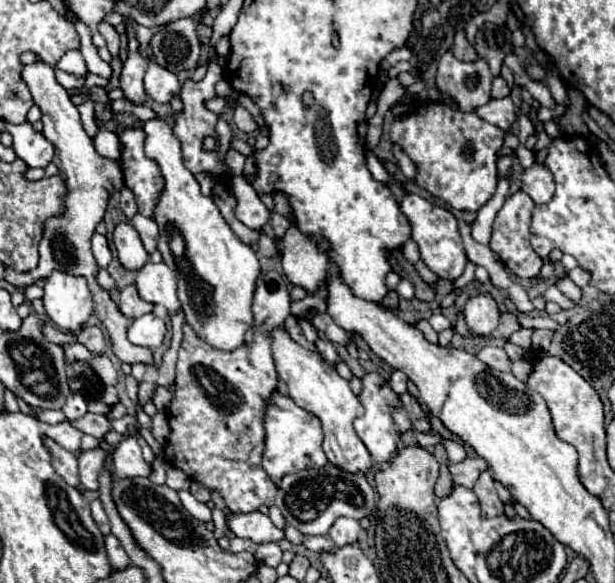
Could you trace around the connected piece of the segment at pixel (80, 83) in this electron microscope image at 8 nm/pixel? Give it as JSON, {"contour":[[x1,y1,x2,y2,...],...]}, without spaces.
{"contour":[[56,70,54,74,56,74,56,80,58,80,66,90,84,87,84,78,76,78,76,76,72,76,72,74,68,74,62,70]]}

